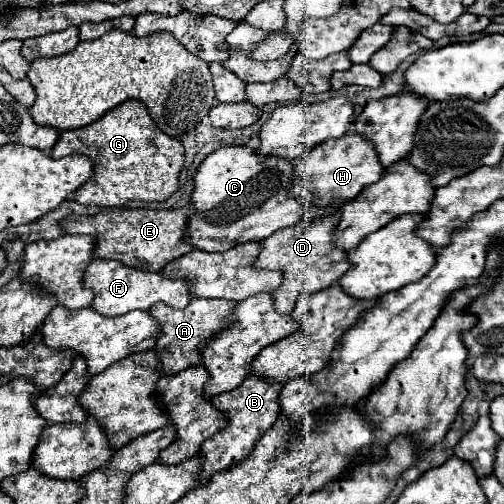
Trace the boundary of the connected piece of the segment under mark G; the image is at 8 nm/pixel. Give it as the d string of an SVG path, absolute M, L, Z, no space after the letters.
M124 101L98 121L72 131L62 131L52 147L52 157L72 153L88 155L94 161L94 175L76 191L76 201L84 205L122 207L128 201L166 201L176 193L184 167L184 145L156 127L142 101Z

